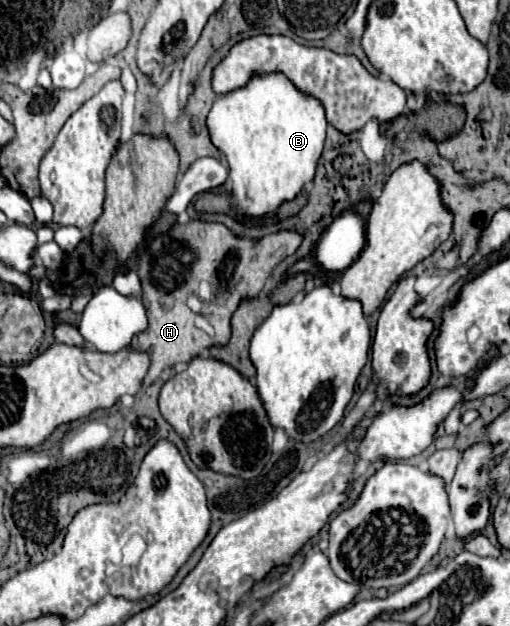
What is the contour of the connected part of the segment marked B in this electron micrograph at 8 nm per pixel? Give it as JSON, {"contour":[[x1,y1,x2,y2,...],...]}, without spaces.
{"contour":[[275,72,275,74,255,76,249,80,245,88,233,90,225,96,217,96,207,116,207,126,209,126,213,144,227,158,231,194,233,194,237,214,247,218,269,218,277,212,277,208,283,202,293,200,303,190,303,186,315,178,317,162,325,142,327,120,319,100,299,92,289,82,289,78]]}

